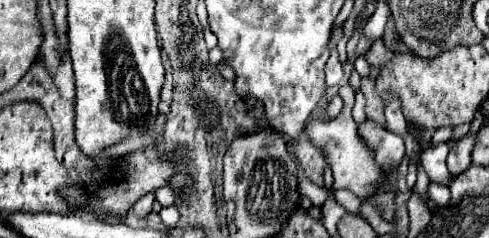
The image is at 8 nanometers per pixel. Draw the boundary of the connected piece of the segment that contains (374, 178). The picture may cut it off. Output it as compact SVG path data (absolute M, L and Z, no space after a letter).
M349 84L341 86L339 88L339 94L345 96L345 106L343 106L343 112L335 118L335 120L329 120L329 122L319 122L319 120L309 120L307 126L305 126L305 134L321 148L325 150L325 158L327 162L331 164L333 168L333 176L335 176L335 188L345 188L345 190L351 190L353 194L357 194L361 200L367 200L369 196L373 196L385 176L383 176L383 170L379 168L379 164L375 164L375 154L367 148L367 144L361 140L359 132L357 132L357 124L353 122L351 118L351 108L353 108L353 100L355 100L355 94L353 90L349 88Z

